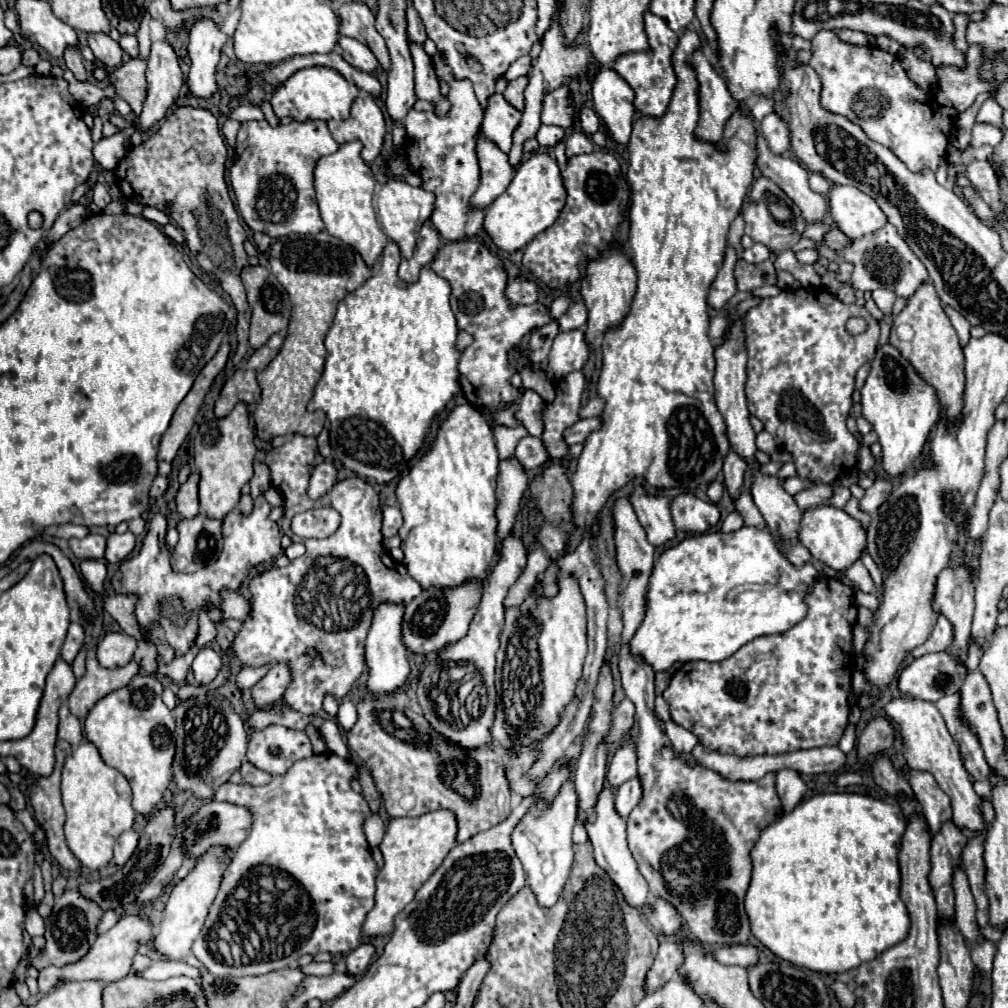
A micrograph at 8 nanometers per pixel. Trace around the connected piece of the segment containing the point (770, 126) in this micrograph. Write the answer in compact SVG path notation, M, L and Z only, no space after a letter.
M776 112L764 116L764 120L760 122L760 134L764 136L764 140L768 142L768 148L774 154L782 154L782 152L786 152L790 148L788 122Z

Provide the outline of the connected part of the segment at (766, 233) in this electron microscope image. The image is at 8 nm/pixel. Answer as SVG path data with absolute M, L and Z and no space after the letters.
M758 176L748 194L748 202L742 208L742 218L746 220L746 234L754 240L764 244L772 254L782 254L790 250L804 232L804 222L800 218L800 210L794 206L794 202L778 188L778 184L766 176Z

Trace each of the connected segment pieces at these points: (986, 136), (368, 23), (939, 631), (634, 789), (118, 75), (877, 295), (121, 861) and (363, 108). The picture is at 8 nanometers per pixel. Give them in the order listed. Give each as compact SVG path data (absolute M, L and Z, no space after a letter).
M976 124L972 128L972 140L970 144L972 146L984 146L984 144L990 144L990 146L996 146L1002 138L1002 132L1004 128L1000 126L994 126L994 124Z
M346 2L338 10L338 18L340 18L340 34L366 44L378 58L380 66L386 72L390 72L390 56L382 36L374 28L372 10L364 2Z
M938 616L932 634L928 636L928 640L924 644L920 644L920 646L916 646L912 650L912 656L920 658L920 656L924 656L928 652L942 652L942 650L946 650L950 646L950 642L952 642L952 626L944 616Z
M634 776L632 780L624 782L618 790L616 790L616 812L626 818L630 814L630 810L640 802L640 776Z
M132 58L130 62L118 66L110 74L110 84L116 88L116 94L132 106L132 112L136 116L142 112L144 96L148 92L146 68L148 68L148 60Z
M876 288L872 292L872 300L884 312L884 316L892 316L892 308L896 302L896 292L892 292L892 288Z
M128 830L124 832L118 840L116 840L116 846L114 846L114 864L116 866L124 866L126 860L132 856L132 852L136 850L138 846L138 832L134 830Z
M358 96L352 104L352 114L346 120L328 120L328 130L338 144L360 140L364 144L362 158L366 162L374 160L380 154L384 140L384 116L372 96Z

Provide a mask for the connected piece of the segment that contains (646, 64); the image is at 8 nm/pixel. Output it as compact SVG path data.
M644 12L644 30L648 36L650 50L620 54L612 68L616 68L616 72L620 72L620 76L636 92L636 100L634 100L636 110L640 110L642 114L650 114L650 116L662 116L670 104L670 98L672 98L672 92L676 86L676 74L672 70L670 56L676 50L678 34L674 30L670 30L662 18L658 18L650 12Z

